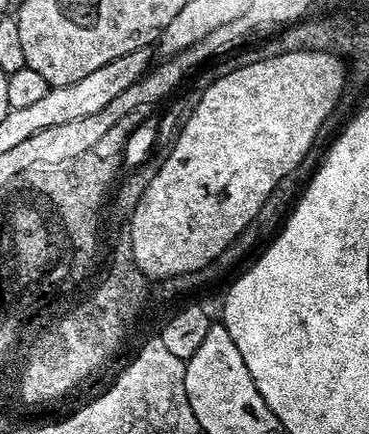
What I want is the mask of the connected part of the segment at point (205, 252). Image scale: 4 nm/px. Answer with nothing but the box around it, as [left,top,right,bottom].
[128,51,348,277]

